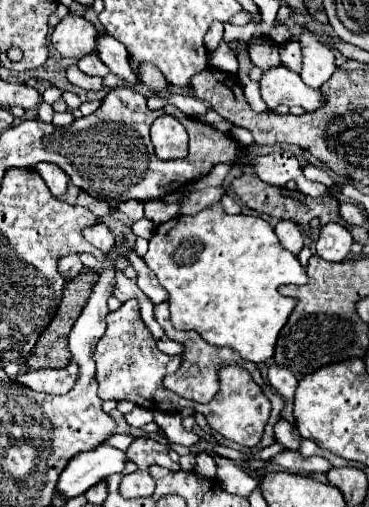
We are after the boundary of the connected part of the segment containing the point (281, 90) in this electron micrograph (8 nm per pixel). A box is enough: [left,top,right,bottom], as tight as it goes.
[260,67,324,111]

